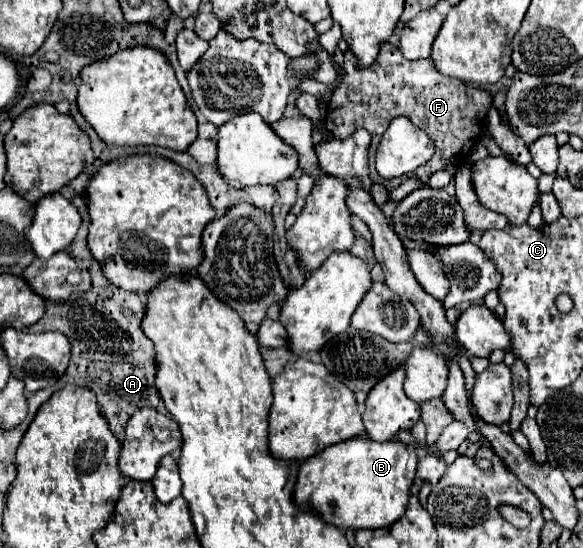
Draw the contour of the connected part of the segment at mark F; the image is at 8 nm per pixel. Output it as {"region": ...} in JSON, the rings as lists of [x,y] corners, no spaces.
{"region":[[[382,44],[380,52],[378,52],[378,60],[374,64],[370,64],[370,68],[358,68],[358,60],[354,60],[354,54],[350,50],[344,52],[344,68],[346,68],[346,76],[342,80],[342,84],[334,90],[330,106],[328,106],[328,116],[326,116],[326,126],[328,132],[332,134],[332,138],[336,140],[344,140],[346,136],[352,136],[358,128],[366,128],[372,136],[372,148],[370,148],[370,178],[372,182],[378,184],[402,184],[400,178],[394,180],[382,180],[382,176],[378,176],[376,168],[374,168],[374,152],[378,148],[378,140],[382,138],[382,132],[386,132],[386,126],[390,124],[390,120],[394,120],[394,116],[406,116],[414,126],[422,128],[430,140],[434,140],[436,152],[430,158],[430,162],[426,162],[422,168],[418,168],[414,172],[414,176],[422,182],[428,182],[432,172],[438,172],[446,166],[452,166],[456,162],[464,162],[472,148],[476,146],[476,142],[480,140],[482,132],[484,132],[484,116],[492,104],[492,98],[486,90],[482,88],[470,88],[466,84],[462,84],[462,80],[450,80],[448,76],[440,76],[440,72],[434,68],[432,60],[406,60],[402,56],[402,52],[392,46],[392,44]]]}

